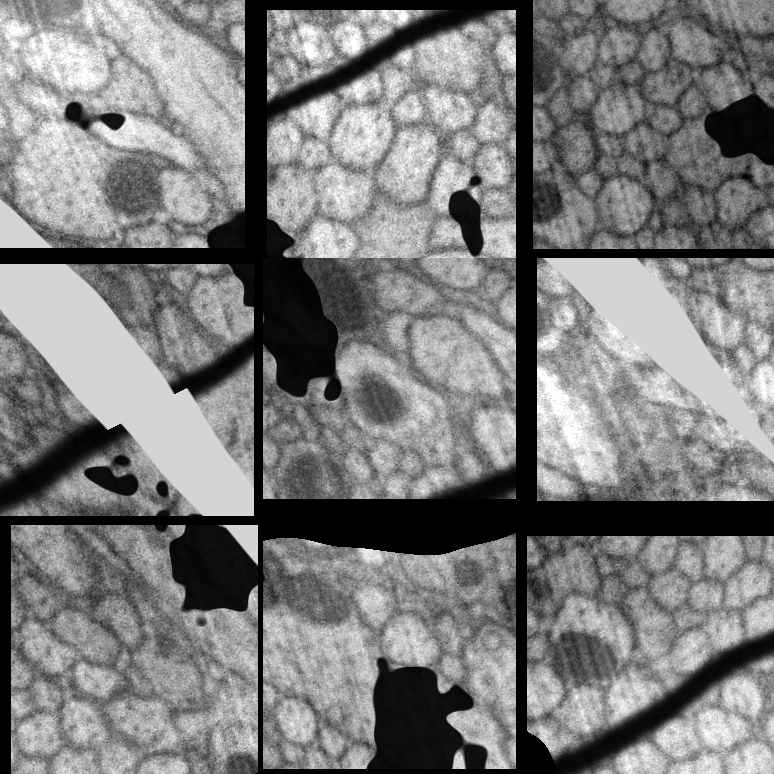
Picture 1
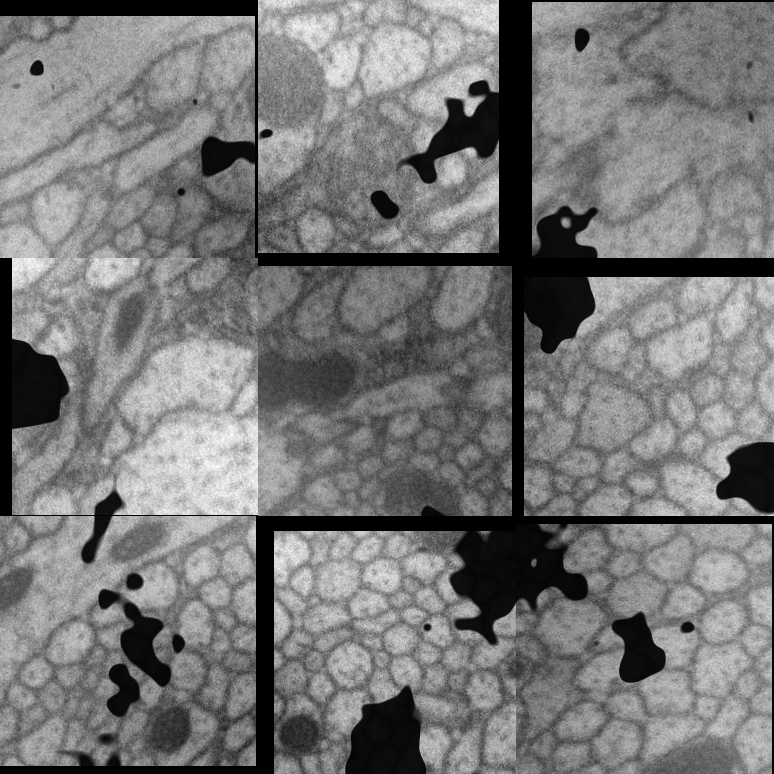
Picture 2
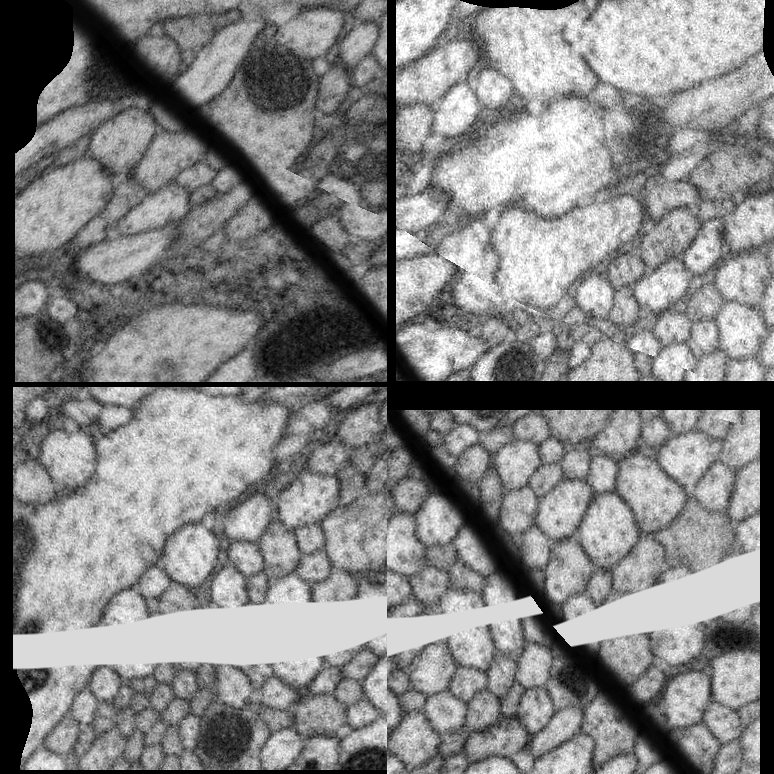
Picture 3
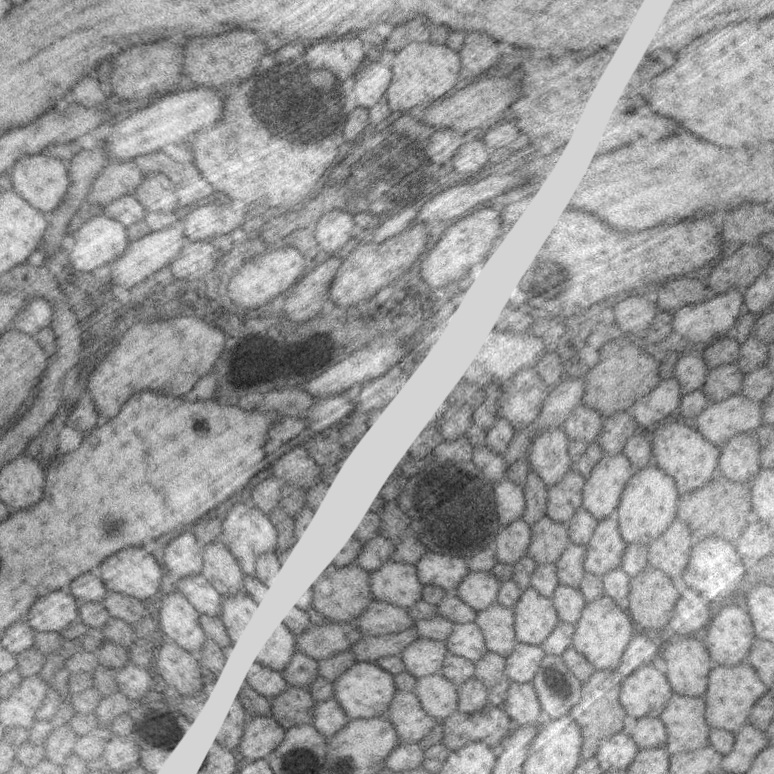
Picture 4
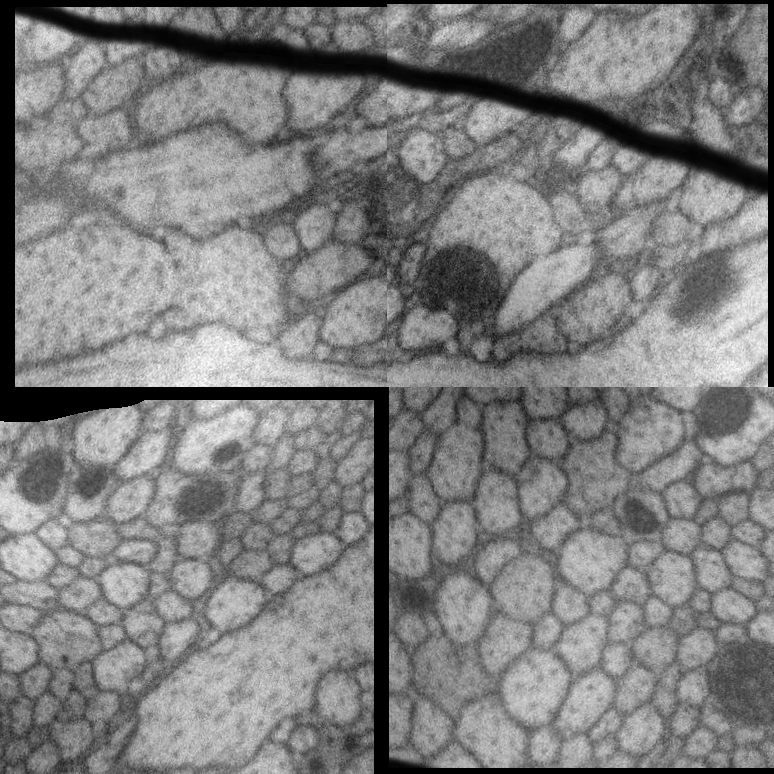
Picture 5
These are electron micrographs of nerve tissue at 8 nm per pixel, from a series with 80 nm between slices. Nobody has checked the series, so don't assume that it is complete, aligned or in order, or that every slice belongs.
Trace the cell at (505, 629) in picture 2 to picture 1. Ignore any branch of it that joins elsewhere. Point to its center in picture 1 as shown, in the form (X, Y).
(771, 623)

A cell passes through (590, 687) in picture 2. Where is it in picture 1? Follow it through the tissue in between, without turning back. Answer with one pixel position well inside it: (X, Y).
(717, 727)

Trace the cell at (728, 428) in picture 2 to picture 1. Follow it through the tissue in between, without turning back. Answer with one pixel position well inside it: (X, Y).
(493, 166)

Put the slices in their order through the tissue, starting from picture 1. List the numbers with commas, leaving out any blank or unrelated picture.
1, 3, 5, 4, 2

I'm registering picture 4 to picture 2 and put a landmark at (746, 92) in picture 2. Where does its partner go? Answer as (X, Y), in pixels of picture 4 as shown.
(766, 138)

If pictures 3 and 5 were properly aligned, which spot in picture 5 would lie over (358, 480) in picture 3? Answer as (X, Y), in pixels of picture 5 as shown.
(78, 684)

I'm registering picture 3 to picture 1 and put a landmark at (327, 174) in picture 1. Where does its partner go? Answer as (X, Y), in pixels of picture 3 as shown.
(619, 573)

